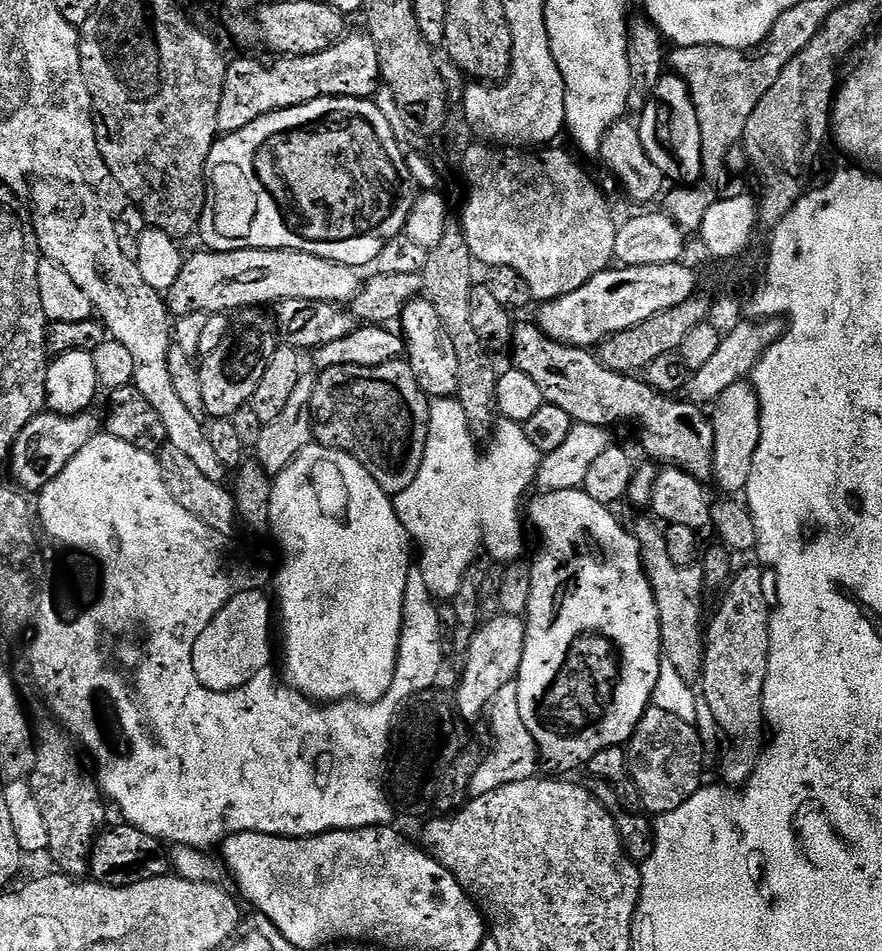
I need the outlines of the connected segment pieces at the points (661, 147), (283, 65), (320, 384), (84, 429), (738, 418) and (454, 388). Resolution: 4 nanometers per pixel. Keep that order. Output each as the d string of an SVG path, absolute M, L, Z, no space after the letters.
M667 74L658 84L656 93L644 104L644 113L638 119L641 145L646 155L654 150L656 155L648 157L650 162L661 171L665 181L675 182L680 186L692 186L696 179L701 179L704 167L700 161L701 138L698 130L696 111L692 109L692 98L687 92L684 81L675 74Z
M345 35L336 44L331 44L313 56L288 56L280 58L277 64L263 68L256 60L236 60L224 69L224 78L218 93L216 105L216 127L221 133L237 132L245 128L250 122L268 116L283 108L302 106L311 100L320 100L324 96L333 98L349 98L348 96L368 96L378 87L379 67L376 64L375 54L369 44L367 35Z
M325 368L315 377L312 385L312 434L315 443L336 452L344 452L354 458L378 482L383 492L395 498L406 486L410 486L414 472L408 468L408 439L412 436L412 412L404 396L392 384L379 380L366 368Z
M55 414L33 415L31 422L24 427L12 441L12 476L33 494L39 493L67 464L92 441L97 431L96 420L90 414L57 416Z
M739 382L725 390L711 405L710 423L712 425L711 471L716 471L716 484L724 494L740 494L748 484L756 443L760 437L760 419L754 393L747 383Z
M413 302L406 305L398 317L399 324L402 343L406 349L406 361L408 360L409 366L412 367L412 376L416 379L417 386L428 398L455 397L462 379L462 365L456 349L446 346L446 337L432 304Z

